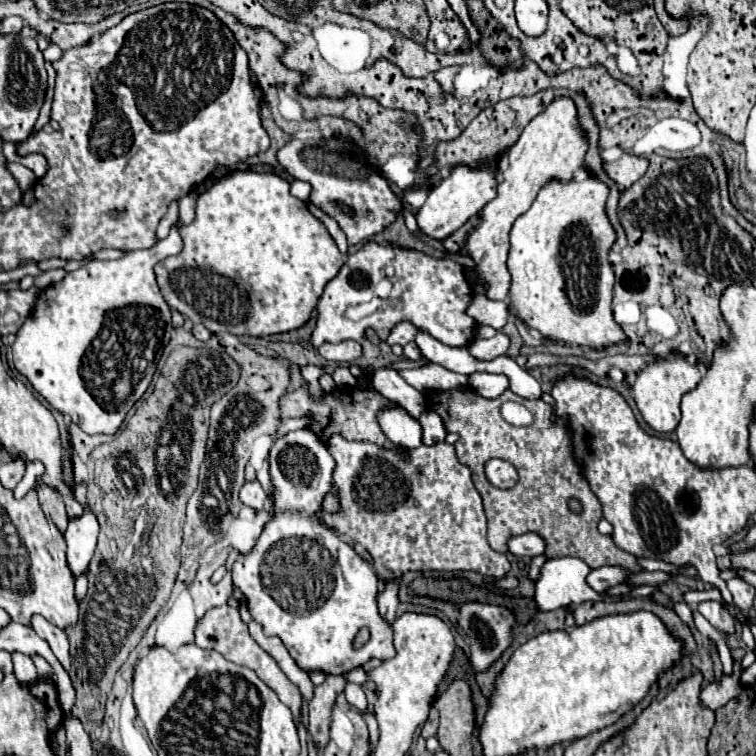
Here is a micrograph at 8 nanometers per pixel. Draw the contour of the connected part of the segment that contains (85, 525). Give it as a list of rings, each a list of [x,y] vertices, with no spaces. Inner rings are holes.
[[[87,507],[81,519],[69,521],[69,527],[65,531],[67,565],[75,579],[87,571],[89,559],[93,557],[93,551],[97,545],[97,533],[99,533],[97,519],[93,517],[93,513],[89,513]]]

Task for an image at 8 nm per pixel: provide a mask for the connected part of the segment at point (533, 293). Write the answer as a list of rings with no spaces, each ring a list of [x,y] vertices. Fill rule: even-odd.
[[[595,177],[585,181],[549,181],[539,191],[531,209],[523,213],[511,229],[511,249],[507,257],[507,269],[511,273],[509,307],[517,319],[521,319],[531,331],[555,343],[579,345],[581,349],[605,349],[619,343],[629,343],[623,329],[613,321],[611,297],[613,297],[613,269],[607,259],[615,241],[613,227],[603,211],[609,189]]]

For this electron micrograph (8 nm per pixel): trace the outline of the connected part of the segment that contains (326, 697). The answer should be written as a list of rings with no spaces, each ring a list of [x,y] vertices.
[[[327,675],[325,683],[315,687],[315,697],[307,705],[307,729],[311,735],[311,741],[321,751],[329,743],[329,723],[331,723],[331,709],[335,705],[335,699],[345,689],[345,677]]]

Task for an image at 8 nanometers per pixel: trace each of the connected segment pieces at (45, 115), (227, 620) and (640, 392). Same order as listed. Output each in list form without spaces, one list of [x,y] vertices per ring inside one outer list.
[[[49,62],[45,63],[45,68],[47,70],[47,75],[49,75],[49,87],[45,93],[45,100],[41,107],[39,117],[37,119],[37,125],[35,125],[35,131],[39,131],[41,127],[48,124],[51,120],[50,114],[54,96],[55,69],[53,69],[53,65],[51,65],[51,63]]]
[[[221,605],[217,609],[211,609],[197,625],[197,631],[195,631],[195,645],[201,647],[201,649],[213,649],[217,653],[221,653],[225,659],[237,663],[237,665],[243,665],[243,667],[249,667],[253,669],[275,693],[277,697],[293,711],[295,715],[295,721],[299,719],[299,713],[301,713],[301,707],[303,707],[303,697],[299,693],[299,689],[287,679],[287,675],[279,669],[279,665],[275,663],[275,659],[271,655],[267,655],[249,635],[247,631],[247,625],[241,621],[239,617],[239,611],[235,607],[229,607],[229,605]]]
[[[671,355],[667,359],[659,359],[655,363],[645,365],[633,385],[633,399],[637,409],[641,411],[643,421],[657,433],[673,433],[681,419],[679,411],[681,397],[693,391],[699,385],[699,381],[701,381],[699,363],[687,361],[687,357],[683,355]]]

